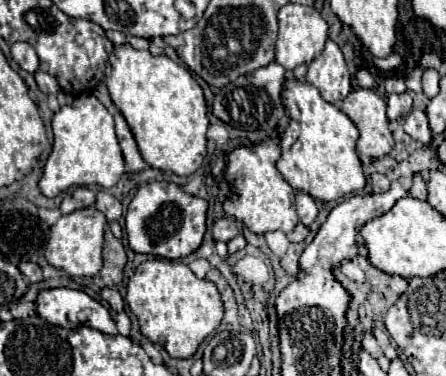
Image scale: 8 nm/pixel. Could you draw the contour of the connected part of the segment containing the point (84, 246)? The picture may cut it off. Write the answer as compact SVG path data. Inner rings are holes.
M96 206L76 210L72 214L60 216L60 220L50 228L50 240L46 246L46 260L64 270L68 276L94 276L102 268L102 248L104 248L104 228L108 220Z

